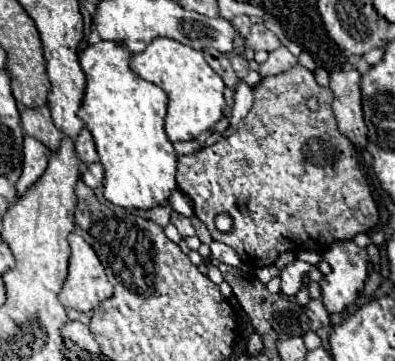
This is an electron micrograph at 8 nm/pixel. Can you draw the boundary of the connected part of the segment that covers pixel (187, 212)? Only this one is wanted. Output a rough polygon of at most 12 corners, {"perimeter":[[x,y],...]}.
{"perimeter":[[180,189],[170,197],[172,209],[184,217],[192,217],[188,197]]}

